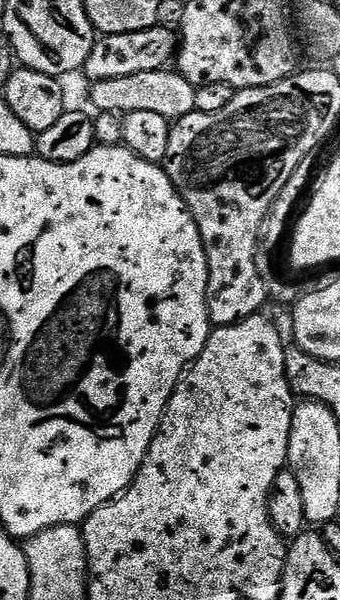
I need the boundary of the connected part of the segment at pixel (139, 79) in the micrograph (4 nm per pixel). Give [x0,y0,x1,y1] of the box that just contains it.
[89,67,198,122]

